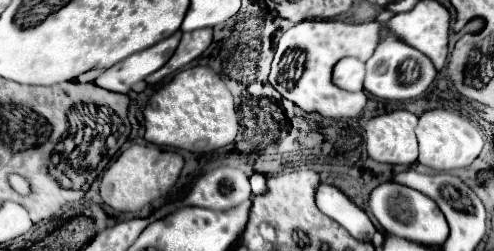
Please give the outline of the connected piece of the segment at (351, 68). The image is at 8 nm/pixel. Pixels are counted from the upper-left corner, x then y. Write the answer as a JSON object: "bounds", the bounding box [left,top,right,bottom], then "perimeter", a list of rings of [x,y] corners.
{"bounds":[334,57,364,91],"perimeter":[[[346,57],[336,63],[334,67],[334,85],[346,91],[362,91],[364,83],[364,63],[352,57]]]}

